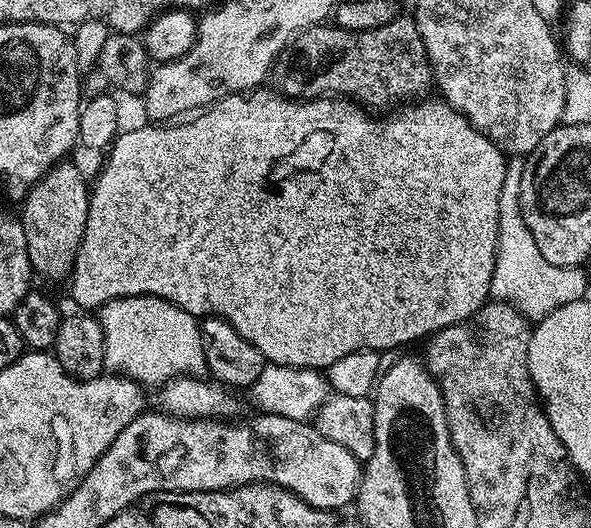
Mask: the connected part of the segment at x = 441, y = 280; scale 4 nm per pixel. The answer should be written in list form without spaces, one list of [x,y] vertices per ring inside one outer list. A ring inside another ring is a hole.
[[[257,88],[251,92],[237,92],[218,99],[211,106],[201,109],[195,116],[189,117],[187,119],[187,121],[189,120],[188,123],[180,120],[175,124],[147,124],[148,126],[140,126],[137,130],[126,131],[127,129],[125,129],[107,151],[106,157],[108,159],[105,160],[104,167],[101,168],[100,175],[96,178],[96,183],[93,181],[90,186],[86,232],[82,236],[80,251],[76,254],[76,263],[70,275],[72,298],[80,305],[77,307],[92,308],[88,306],[93,306],[93,308],[99,308],[116,298],[124,297],[142,297],[144,295],[160,297],[162,300],[172,302],[178,308],[184,309],[186,313],[195,316],[225,318],[243,338],[250,340],[250,344],[254,344],[254,348],[258,348],[258,352],[262,352],[262,356],[269,363],[277,362],[283,366],[299,366],[301,368],[327,368],[344,356],[349,356],[349,354],[357,353],[360,350],[377,352],[392,350],[395,346],[404,346],[407,342],[418,341],[419,338],[421,340],[427,339],[429,336],[438,333],[442,328],[458,324],[472,314],[478,313],[480,307],[489,301],[491,295],[491,277],[494,276],[496,249],[499,246],[498,204],[507,170],[504,151],[467,114],[459,114],[456,107],[451,106],[449,102],[445,102],[439,97],[436,97],[437,99],[429,97],[427,100],[417,101],[415,104],[405,105],[400,108],[405,108],[405,110],[398,111],[393,118],[388,118],[385,122],[375,122],[368,115],[371,113],[365,107],[349,100],[347,97],[323,97],[318,99],[317,102],[297,100],[289,98],[272,88]]]

